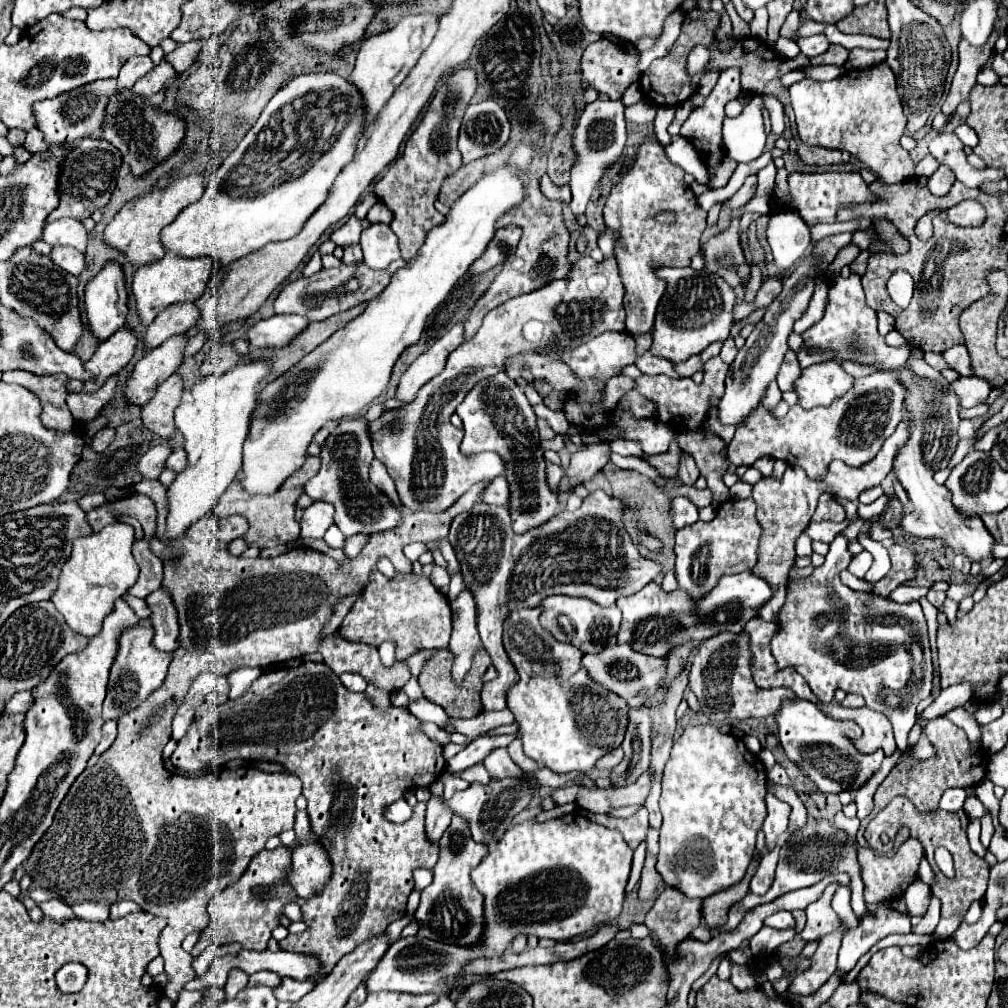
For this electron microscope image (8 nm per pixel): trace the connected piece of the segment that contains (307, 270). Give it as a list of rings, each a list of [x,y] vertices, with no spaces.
[[[315,252],[313,256],[311,256],[311,260],[305,264],[305,268],[303,268],[303,276],[313,276],[313,274],[317,274],[321,270],[321,254],[319,252]]]

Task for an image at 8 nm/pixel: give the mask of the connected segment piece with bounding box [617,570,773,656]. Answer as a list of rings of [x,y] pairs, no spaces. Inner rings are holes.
[[[751,570],[719,578],[717,584],[719,586],[713,588],[713,594],[709,594],[709,598],[705,598],[705,602],[701,602],[697,610],[689,606],[689,598],[685,598],[681,590],[665,594],[655,582],[647,584],[643,590],[639,590],[633,596],[619,598],[617,606],[623,612],[623,622],[617,640],[629,642],[629,646],[641,654],[665,656],[665,650],[669,650],[673,642],[681,642],[681,638],[693,638],[693,642],[699,644],[705,638],[725,630],[741,632],[751,618],[759,616],[761,606],[773,596],[769,582],[753,574]]]

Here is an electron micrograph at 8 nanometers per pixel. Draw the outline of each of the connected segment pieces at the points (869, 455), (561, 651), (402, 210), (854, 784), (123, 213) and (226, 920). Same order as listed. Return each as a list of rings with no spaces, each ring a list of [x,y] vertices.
[[[879,370],[867,378],[857,380],[857,386],[831,406],[815,406],[803,410],[799,404],[791,406],[785,418],[773,418],[763,406],[757,406],[737,428],[727,446],[729,460],[735,466],[751,466],[761,456],[783,460],[791,466],[801,466],[811,480],[823,480],[833,460],[843,460],[849,466],[861,466],[875,458],[883,442],[893,434],[903,418],[905,384],[895,372]]]
[[[541,608],[517,610],[505,620],[503,646],[519,672],[519,682],[507,692],[507,706],[509,710],[513,710],[515,722],[519,724],[519,736],[525,756],[541,762],[545,768],[557,774],[589,774],[595,768],[597,760],[605,756],[605,740],[623,740],[629,706],[623,698],[617,698],[617,694],[605,690],[603,686],[597,686],[595,682],[589,682],[589,676],[585,674],[585,670],[581,670],[581,652],[575,646],[557,642],[549,632],[545,632],[539,624],[539,614]]]
[[[469,68],[445,76],[439,82],[421,124],[409,136],[403,154],[393,164],[387,166],[385,174],[375,184],[375,196],[393,212],[391,230],[399,238],[403,260],[409,260],[413,258],[413,254],[417,254],[429,228],[439,224],[443,218],[435,210],[433,202],[439,196],[439,188],[443,180],[455,174],[463,166],[461,152],[457,150],[457,134],[459,134],[463,112],[471,96],[475,94],[475,88],[477,88],[475,72]]]
[[[785,702],[785,706],[781,706],[777,712],[777,724],[785,754],[805,770],[805,774],[817,784],[823,794],[839,794],[853,788],[859,790],[881,766],[881,748],[873,754],[863,754],[857,750],[855,740],[863,736],[863,730],[855,722],[825,716],[813,702]]]
[[[199,172],[179,176],[163,188],[155,188],[145,196],[129,200],[105,228],[105,242],[115,246],[117,250],[123,250],[131,260],[131,264],[135,266],[143,266],[163,258],[165,246],[161,242],[161,230],[169,226],[185,206],[197,202],[203,196],[203,192],[205,192],[205,174]]]
[[[279,846],[275,850],[261,850],[259,854],[255,854],[245,874],[209,902],[209,926],[201,932],[201,938],[193,946],[191,954],[197,956],[211,944],[231,942],[239,942],[245,950],[265,950],[271,932],[281,924],[279,918],[283,916],[283,906],[299,898],[289,882],[289,874],[291,850],[287,846]]]

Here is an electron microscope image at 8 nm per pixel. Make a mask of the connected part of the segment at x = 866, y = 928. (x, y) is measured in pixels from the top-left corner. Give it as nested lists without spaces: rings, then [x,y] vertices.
[[[881,906],[877,914],[867,914],[865,918],[861,918],[859,928],[847,930],[839,950],[839,964],[837,964],[837,968],[843,972],[841,982],[845,980],[849,970],[855,968],[857,960],[863,954],[867,954],[873,944],[877,944],[881,938],[885,938],[891,932],[909,934],[911,922],[909,918],[905,918],[905,914],[895,910],[885,910],[885,906]]]

